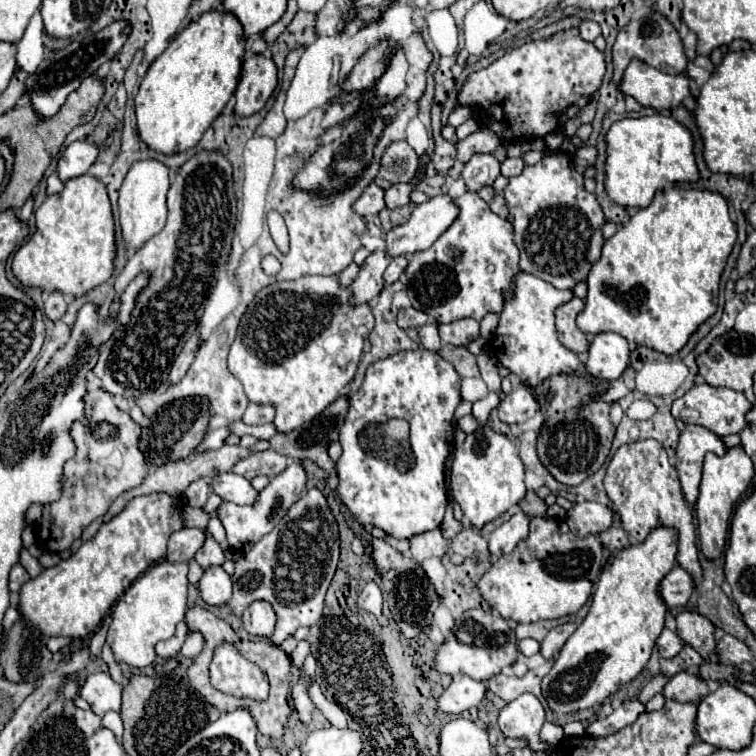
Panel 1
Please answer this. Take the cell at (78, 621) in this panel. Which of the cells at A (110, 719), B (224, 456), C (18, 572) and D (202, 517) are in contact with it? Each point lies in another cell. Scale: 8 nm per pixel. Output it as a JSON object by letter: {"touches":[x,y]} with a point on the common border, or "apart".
{"A":"apart","B":{"touches":[143,495]},"C":{"touches":[22,585]},"D":{"touches":[182,516]}}

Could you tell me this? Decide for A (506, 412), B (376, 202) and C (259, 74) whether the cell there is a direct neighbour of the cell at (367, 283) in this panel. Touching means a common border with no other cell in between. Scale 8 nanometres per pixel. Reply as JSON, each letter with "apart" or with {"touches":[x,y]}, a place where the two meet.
{"A":"apart","B":"apart","C":"apart"}

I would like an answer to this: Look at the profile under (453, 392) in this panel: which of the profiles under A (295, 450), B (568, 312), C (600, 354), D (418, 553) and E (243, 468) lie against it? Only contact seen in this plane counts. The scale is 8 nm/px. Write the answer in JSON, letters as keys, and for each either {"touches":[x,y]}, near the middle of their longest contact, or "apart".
{"A":{"touches":[344,417]},"B":"apart","C":"apart","D":{"touches":[425,531]},"E":"apart"}

